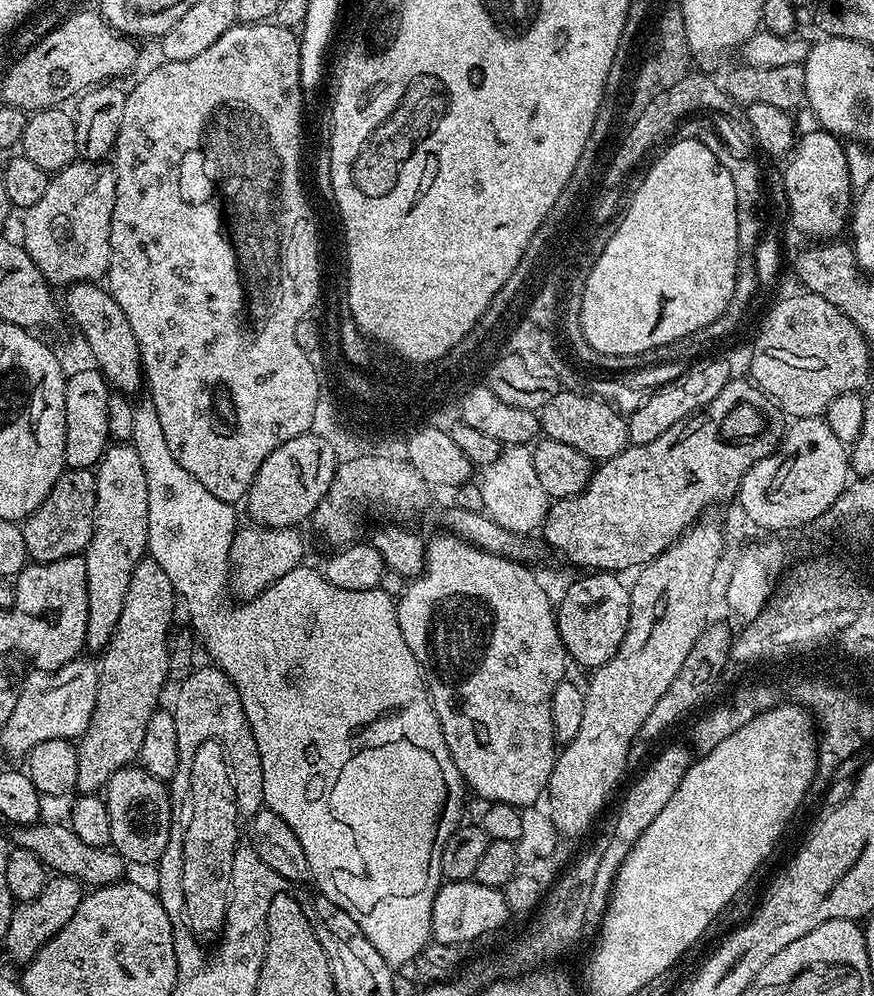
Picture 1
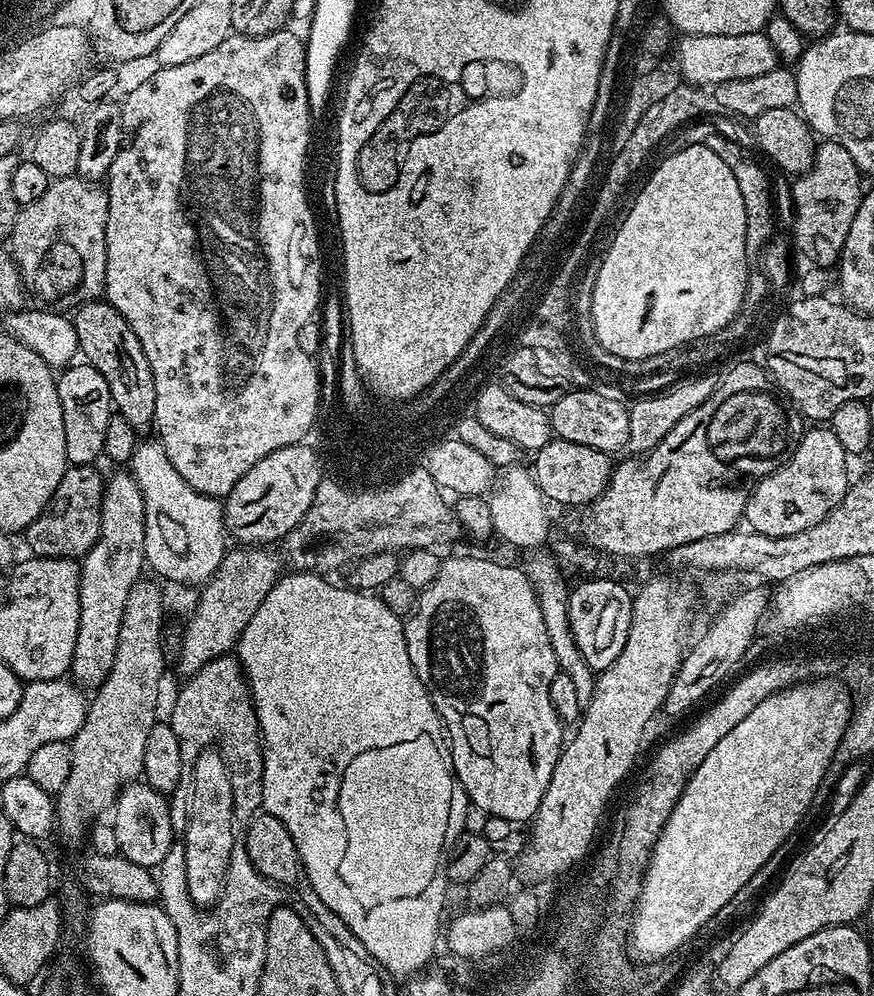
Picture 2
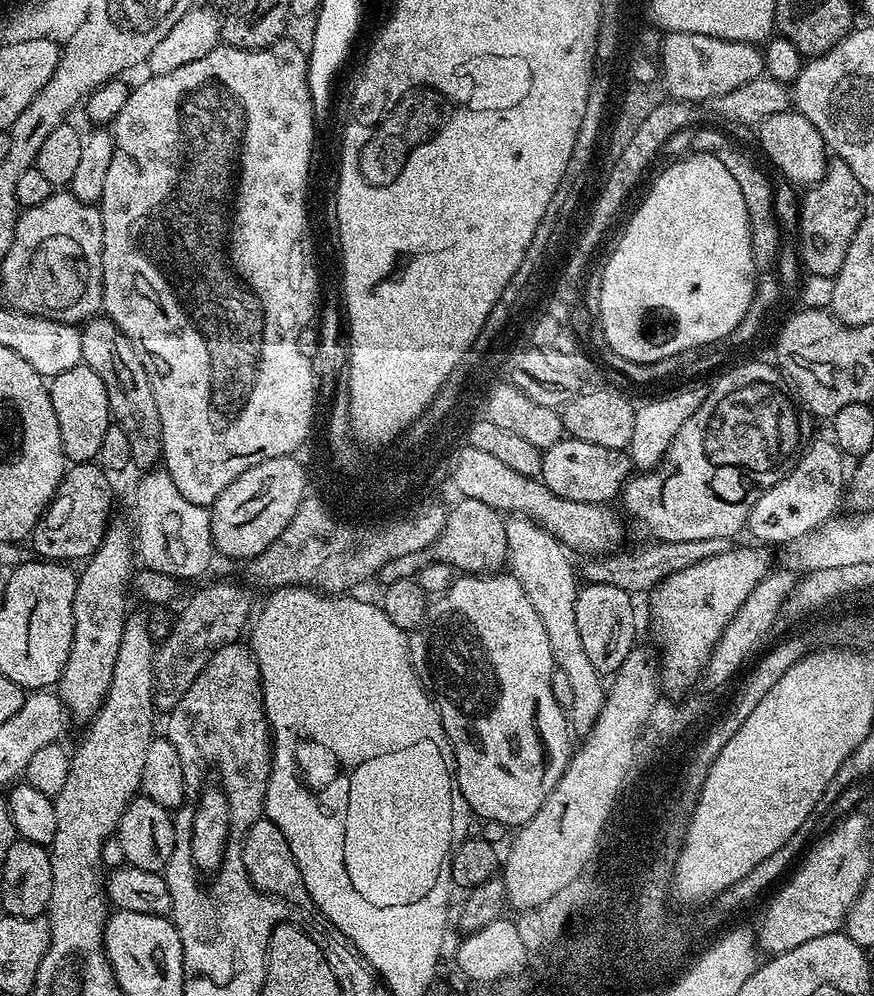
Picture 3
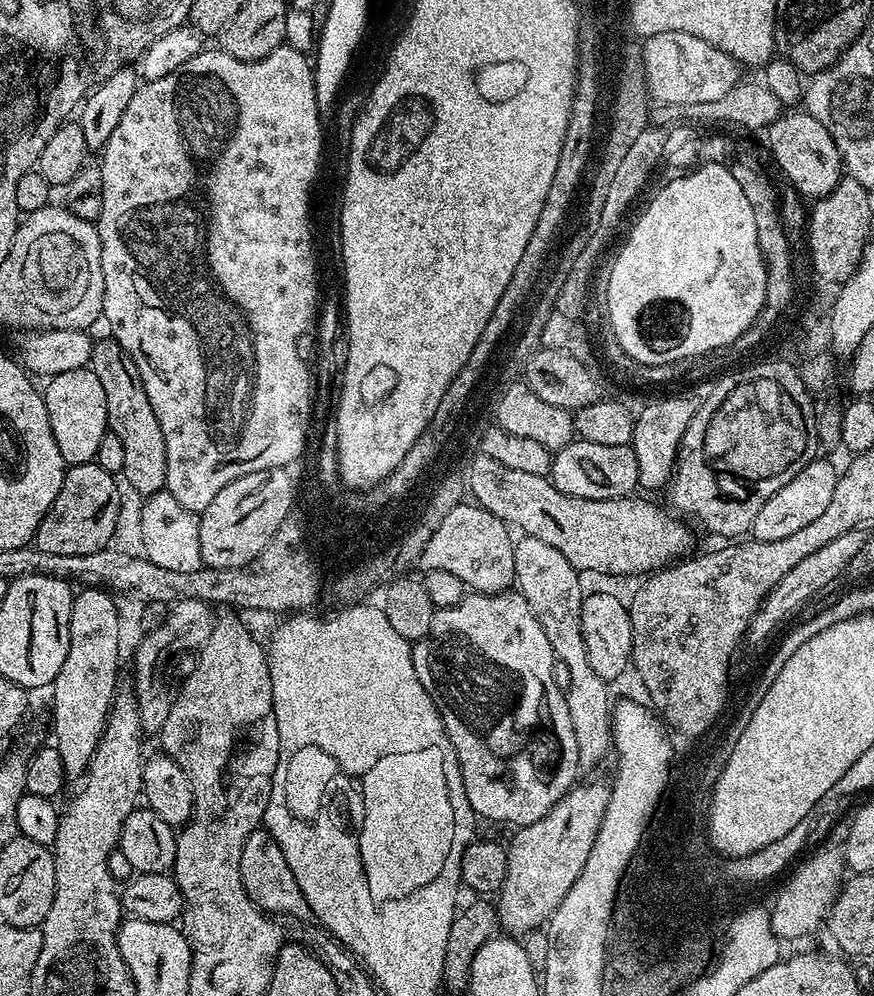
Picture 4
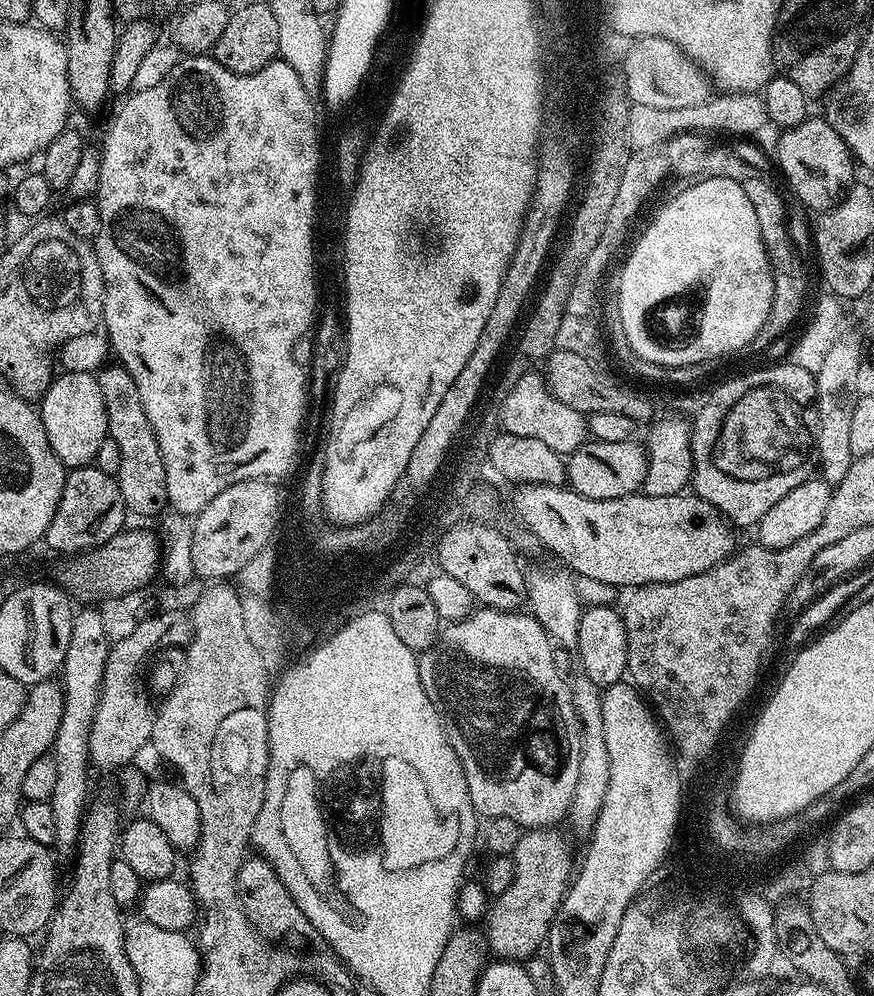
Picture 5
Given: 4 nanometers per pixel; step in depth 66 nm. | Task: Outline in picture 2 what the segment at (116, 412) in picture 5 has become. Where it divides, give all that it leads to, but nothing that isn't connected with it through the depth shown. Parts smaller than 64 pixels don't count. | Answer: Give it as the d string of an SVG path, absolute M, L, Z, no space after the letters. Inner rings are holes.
M97 298L75 309L76 316L71 317L77 330L77 342L83 359L94 365L98 374L106 378L106 386L110 386L112 407L137 434L153 427L154 424L154 374L150 374L150 362L146 362L146 354L142 350L142 342L138 342L138 334L130 330L126 318L114 310L107 299Z

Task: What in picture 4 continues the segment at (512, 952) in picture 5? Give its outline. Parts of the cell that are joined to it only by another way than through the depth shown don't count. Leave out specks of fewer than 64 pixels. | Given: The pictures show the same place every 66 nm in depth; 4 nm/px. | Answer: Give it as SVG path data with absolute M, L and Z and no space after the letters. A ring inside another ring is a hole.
M592 780L589 784L577 783L546 815L538 818L538 822L517 827L513 831L516 833L513 834L512 841L506 844L508 865L505 882L498 893L498 924L505 933L527 934L547 925L552 912L558 910L559 904L566 898L567 891L582 874L582 868L599 832L610 794L609 785L600 780Z

